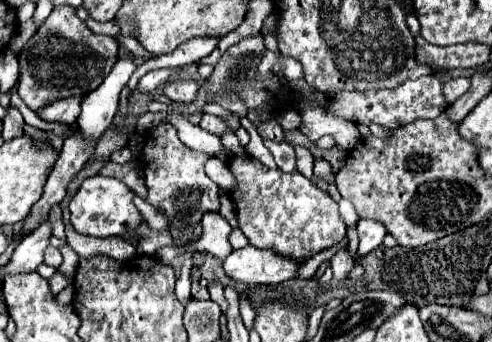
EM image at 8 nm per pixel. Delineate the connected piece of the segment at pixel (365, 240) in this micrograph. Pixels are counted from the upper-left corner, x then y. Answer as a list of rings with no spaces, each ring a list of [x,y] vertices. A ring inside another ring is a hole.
[[[360,220],[358,222],[358,236],[360,236],[358,254],[366,256],[374,248],[378,248],[386,234],[388,234],[388,230],[384,228],[384,224],[380,224],[376,220]]]

